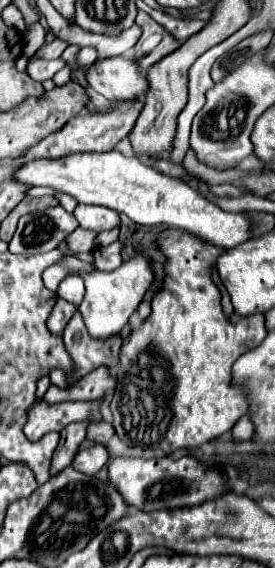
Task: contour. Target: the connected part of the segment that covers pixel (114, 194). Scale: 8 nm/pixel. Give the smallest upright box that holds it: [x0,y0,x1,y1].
[16,150,252,248]

